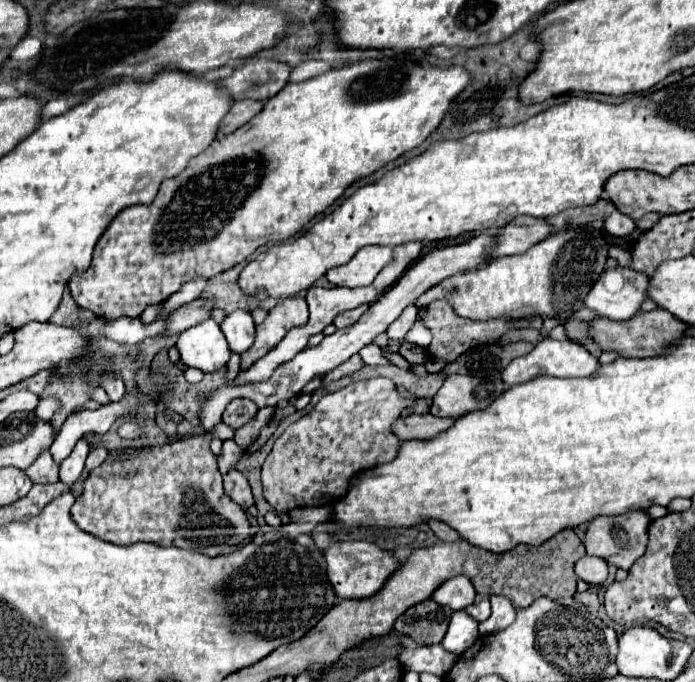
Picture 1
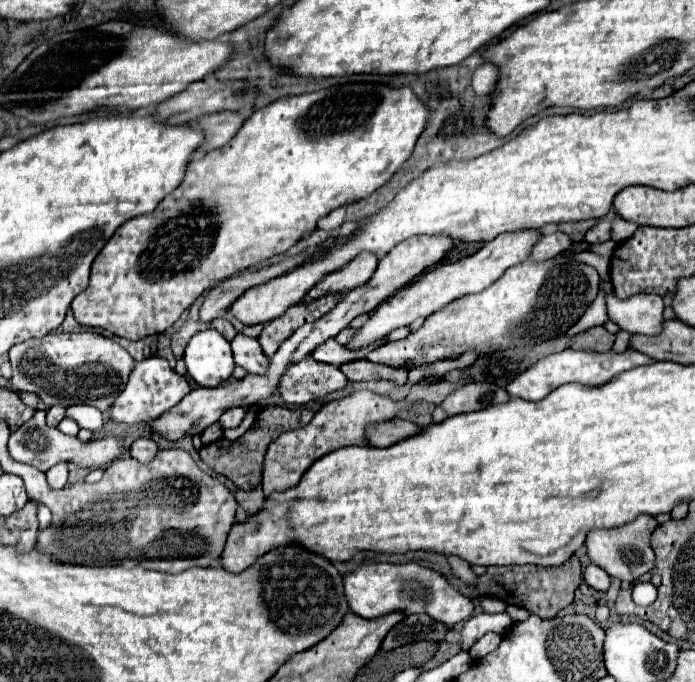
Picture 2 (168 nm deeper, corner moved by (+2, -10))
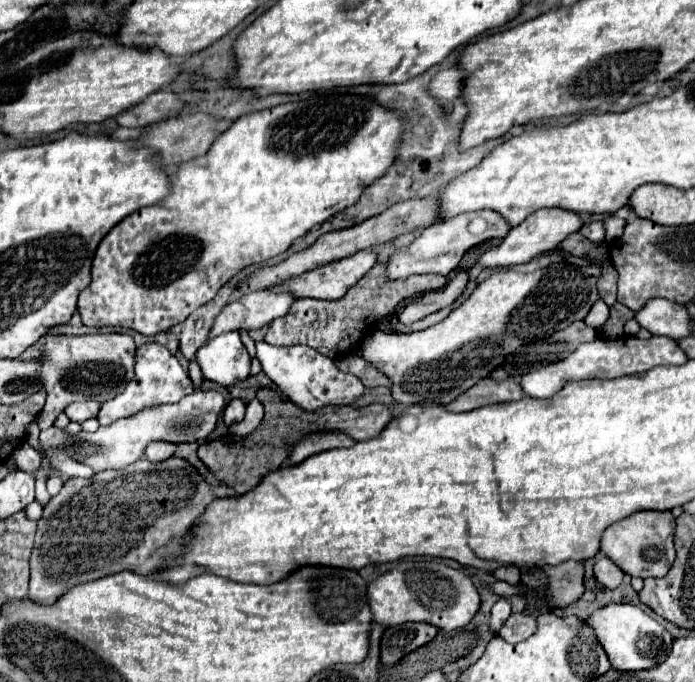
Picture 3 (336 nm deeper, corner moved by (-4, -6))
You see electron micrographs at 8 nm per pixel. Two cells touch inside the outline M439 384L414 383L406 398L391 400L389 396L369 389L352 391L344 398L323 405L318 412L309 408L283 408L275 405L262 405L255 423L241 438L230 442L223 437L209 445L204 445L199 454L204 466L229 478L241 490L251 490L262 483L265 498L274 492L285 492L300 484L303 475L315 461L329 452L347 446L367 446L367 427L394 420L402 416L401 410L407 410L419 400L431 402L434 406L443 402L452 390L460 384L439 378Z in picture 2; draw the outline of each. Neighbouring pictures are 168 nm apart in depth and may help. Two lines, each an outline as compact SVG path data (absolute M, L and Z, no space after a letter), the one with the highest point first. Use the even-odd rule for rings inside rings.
M439 378L437 381L439 384L425 384L427 381L414 383L406 398L402 400L391 400L384 394L369 389L358 389L344 398L327 402L305 426L280 434L275 441L272 441L265 454L262 471L262 490L265 498L271 497L274 492L285 492L300 484L303 475L314 462L329 452L347 446L367 446L369 444L367 427L402 416L401 410L407 410L419 400L431 402L431 407L440 404L452 390L460 386L447 382L444 378Z
M266 403L260 407L255 423L245 435L235 442L230 442L230 440L221 437L214 443L204 445L199 451L200 458L204 462L204 466L229 478L241 490L251 490L262 483L264 458L272 441L275 441L280 434L305 426L315 414L314 410L306 407L298 407L294 410Z

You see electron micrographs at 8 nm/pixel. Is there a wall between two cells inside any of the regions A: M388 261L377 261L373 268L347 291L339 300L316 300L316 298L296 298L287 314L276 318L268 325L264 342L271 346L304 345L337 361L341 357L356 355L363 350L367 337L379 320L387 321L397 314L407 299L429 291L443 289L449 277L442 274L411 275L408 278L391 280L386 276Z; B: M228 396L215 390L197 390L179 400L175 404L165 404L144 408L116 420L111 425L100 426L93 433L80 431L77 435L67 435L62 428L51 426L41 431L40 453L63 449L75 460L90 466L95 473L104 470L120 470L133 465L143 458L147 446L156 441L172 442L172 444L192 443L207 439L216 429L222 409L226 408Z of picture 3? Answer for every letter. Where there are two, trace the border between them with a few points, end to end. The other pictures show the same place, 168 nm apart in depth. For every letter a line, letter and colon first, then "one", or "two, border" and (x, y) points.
A: one
B: one

